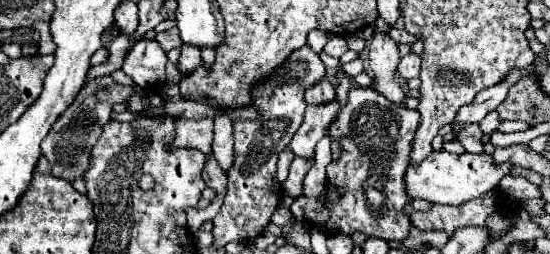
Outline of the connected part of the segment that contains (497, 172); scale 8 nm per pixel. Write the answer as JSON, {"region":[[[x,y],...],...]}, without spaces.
{"region":[[[433,151],[421,165],[409,165],[405,171],[405,191],[409,199],[425,199],[429,203],[441,205],[461,205],[465,201],[477,199],[499,185],[499,181],[509,173],[511,163],[495,165],[493,157],[487,153],[463,153],[453,155],[447,151]]]}

